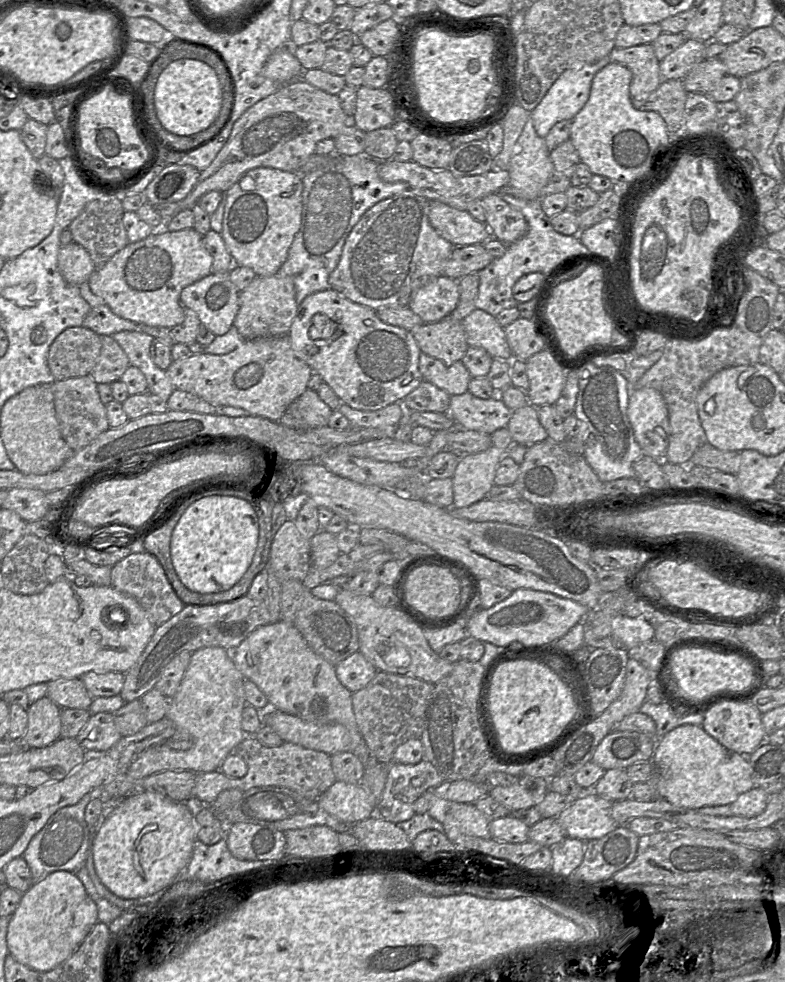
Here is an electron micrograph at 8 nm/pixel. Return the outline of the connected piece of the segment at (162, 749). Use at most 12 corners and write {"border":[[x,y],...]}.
{"border":[[222,647],[192,652],[166,717],[172,740],[126,768],[206,773],[246,737],[245,677]]}

